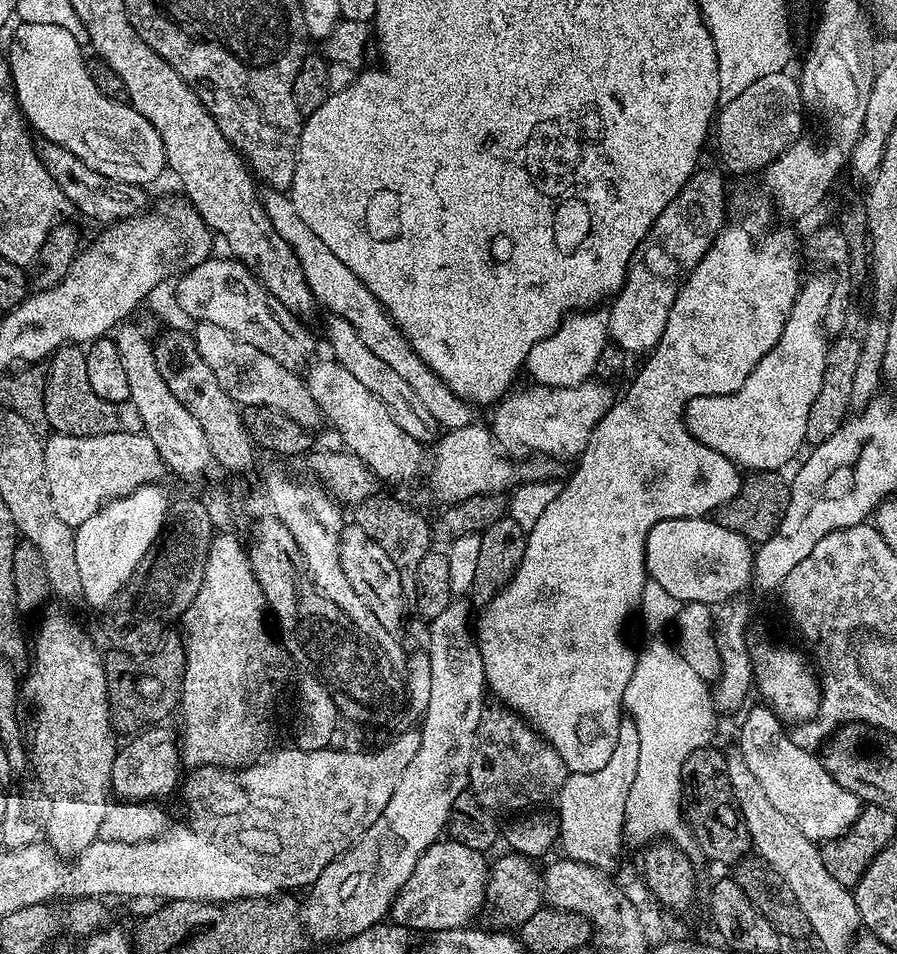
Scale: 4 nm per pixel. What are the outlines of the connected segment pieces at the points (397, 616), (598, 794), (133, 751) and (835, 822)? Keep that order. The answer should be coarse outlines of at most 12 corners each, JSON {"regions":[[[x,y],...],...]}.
{"regions":[[[355,522],[340,533],[346,578],[388,632],[406,614],[403,573]],[[621,719],[602,770],[558,797],[563,855],[612,870],[638,774],[638,726]],[[149,725],[119,747],[112,792],[152,802],[181,783],[178,736]],[[743,713],[738,751],[770,802],[817,842],[839,840],[862,801],[784,733]]]}

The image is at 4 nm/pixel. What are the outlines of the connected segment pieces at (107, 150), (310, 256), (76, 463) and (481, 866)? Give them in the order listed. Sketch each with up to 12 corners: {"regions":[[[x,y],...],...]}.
{"regions":[[[46,22],[6,49],[45,141],[120,186],[165,171],[154,126]],[[275,190],[263,201],[313,299],[354,326],[441,429],[473,423],[368,287]],[[143,431],[44,440],[46,482],[73,530],[156,484]],[[430,845],[392,903],[391,923],[465,927],[488,898],[484,852]]]}

